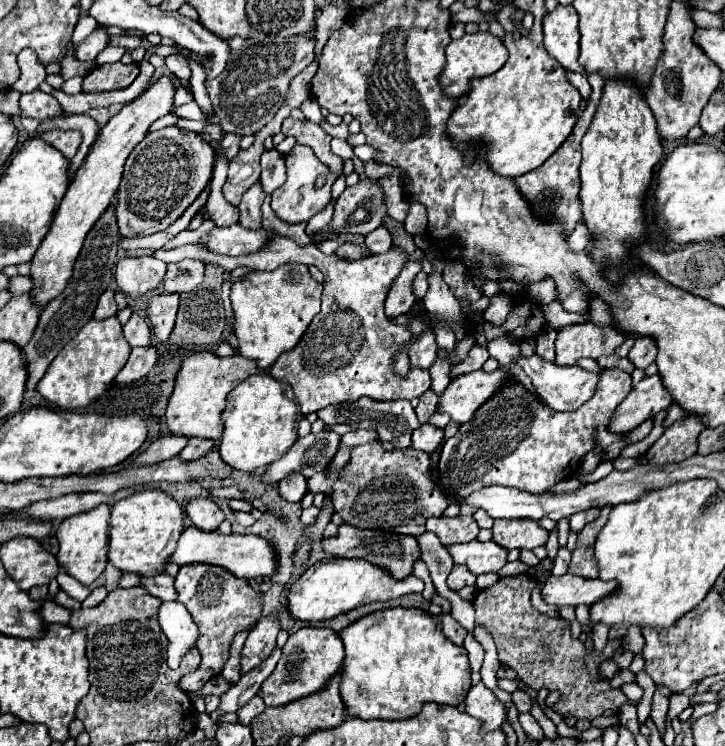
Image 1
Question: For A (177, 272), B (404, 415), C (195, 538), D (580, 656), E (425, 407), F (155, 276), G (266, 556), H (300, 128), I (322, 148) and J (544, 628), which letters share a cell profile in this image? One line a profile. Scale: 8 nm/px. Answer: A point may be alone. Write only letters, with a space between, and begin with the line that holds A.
A
B
C G
D J
E
F
H I

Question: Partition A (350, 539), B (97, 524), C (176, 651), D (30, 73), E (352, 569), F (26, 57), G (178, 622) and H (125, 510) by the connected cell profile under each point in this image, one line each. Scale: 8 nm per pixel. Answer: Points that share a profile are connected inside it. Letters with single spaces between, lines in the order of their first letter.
A
B
C G
D F
E
H

